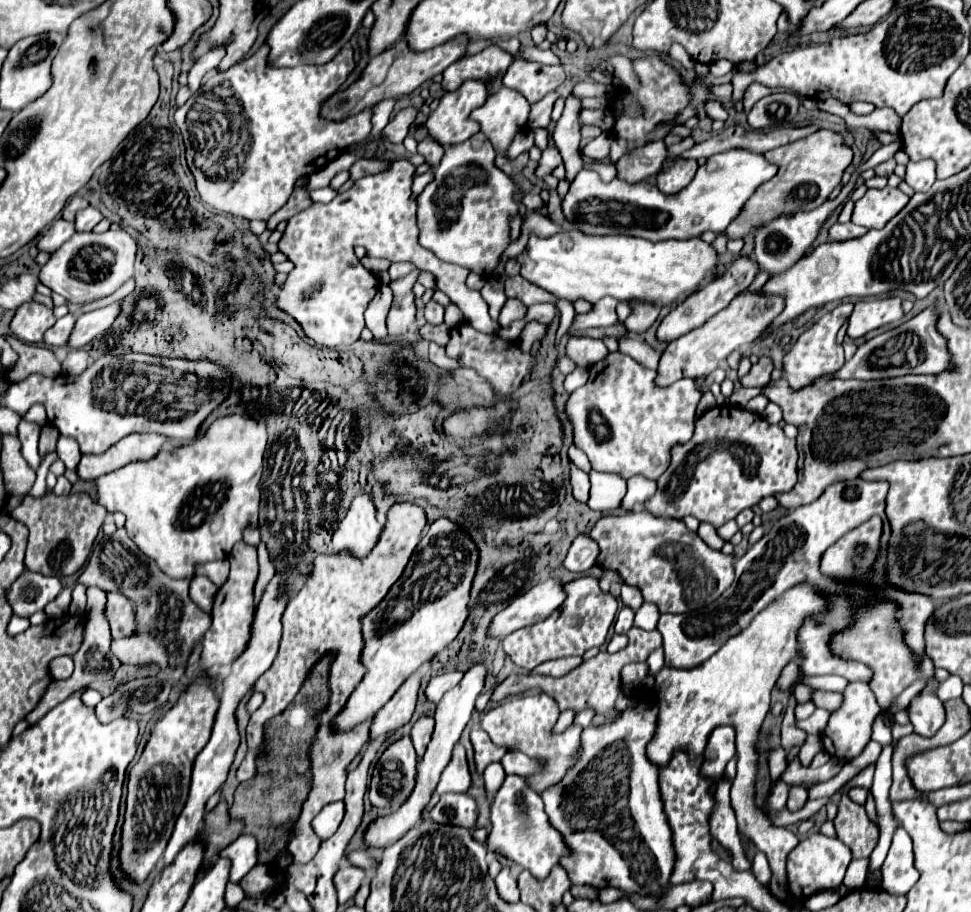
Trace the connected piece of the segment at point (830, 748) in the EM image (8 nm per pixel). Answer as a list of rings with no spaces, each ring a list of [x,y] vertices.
[[[848,683],[848,687],[843,691],[842,705],[830,715],[826,729],[822,731],[822,745],[824,751],[832,757],[838,757],[842,761],[850,761],[860,755],[860,751],[866,747],[866,743],[872,737],[872,723],[874,719],[882,713],[882,707],[878,705],[876,697],[872,693],[869,685],[860,683]]]

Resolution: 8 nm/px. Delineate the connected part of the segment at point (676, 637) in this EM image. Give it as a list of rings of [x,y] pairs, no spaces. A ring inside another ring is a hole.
[[[840,481],[826,487],[826,491],[814,503],[796,507],[792,513],[778,519],[770,527],[770,531],[764,533],[764,537],[756,545],[752,545],[742,559],[736,561],[734,583],[722,593],[718,601],[684,615],[660,615],[658,631],[664,639],[665,664],[674,669],[692,669],[704,663],[720,649],[720,645],[724,645],[724,641],[748,627],[758,611],[774,601],[776,595],[784,593],[800,581],[812,581],[812,585],[824,589],[826,593],[830,593],[832,589],[836,591],[836,587],[840,585],[822,577],[820,573],[822,553],[850,529],[868,521],[872,515],[880,515],[882,521],[886,521],[886,493],[888,483],[884,481]],[[760,601],[766,603],[760,605]]]

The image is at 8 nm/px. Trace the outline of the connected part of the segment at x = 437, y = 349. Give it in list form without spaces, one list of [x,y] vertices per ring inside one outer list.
[[[430,343],[430,361],[432,361],[436,367],[444,369],[444,371],[454,371],[454,369],[460,367],[460,363],[458,363],[456,359],[448,357],[446,351],[444,351],[444,347],[440,347],[440,345],[436,345],[436,343]]]

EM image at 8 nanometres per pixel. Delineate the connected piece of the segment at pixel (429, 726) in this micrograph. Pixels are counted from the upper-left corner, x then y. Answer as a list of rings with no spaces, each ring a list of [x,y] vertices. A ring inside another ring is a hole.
[[[420,717],[420,719],[412,725],[410,737],[412,737],[412,743],[414,743],[414,749],[416,749],[418,759],[422,759],[422,755],[424,755],[424,751],[426,751],[426,745],[428,745],[430,739],[432,739],[432,731],[434,731],[434,721],[432,721],[432,717]]]

